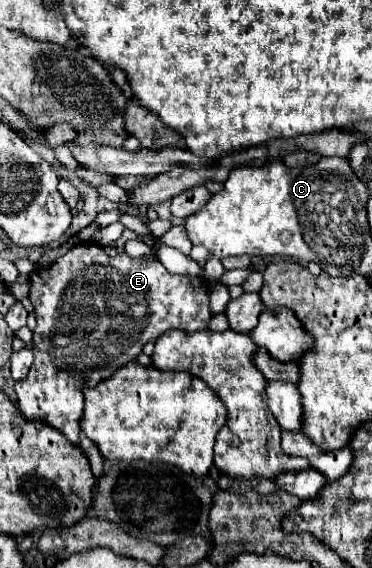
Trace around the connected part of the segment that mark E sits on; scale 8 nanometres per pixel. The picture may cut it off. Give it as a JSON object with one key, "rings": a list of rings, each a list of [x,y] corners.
{"rings":[[[82,242],[76,244],[70,252],[66,252],[64,256],[60,256],[50,268],[40,270],[40,272],[32,272],[30,274],[30,300],[34,304],[36,310],[36,320],[38,326],[34,328],[34,344],[32,344],[32,352],[34,352],[34,364],[28,372],[28,376],[24,380],[16,382],[16,396],[18,396],[18,408],[24,414],[24,418],[28,420],[42,420],[50,426],[54,426],[56,430],[60,430],[72,444],[80,444],[80,418],[82,418],[82,390],[86,386],[96,386],[100,380],[108,378],[116,368],[124,366],[126,362],[134,360],[136,354],[142,352],[142,346],[146,342],[154,342],[162,332],[166,330],[184,330],[184,332],[198,332],[198,330],[208,330],[208,324],[212,320],[212,310],[210,310],[210,300],[208,300],[208,282],[204,278],[192,278],[192,276],[176,276],[170,274],[164,264],[158,258],[130,258],[126,252],[120,252],[116,256],[108,256],[104,252],[102,246],[98,246],[96,242]]]}

